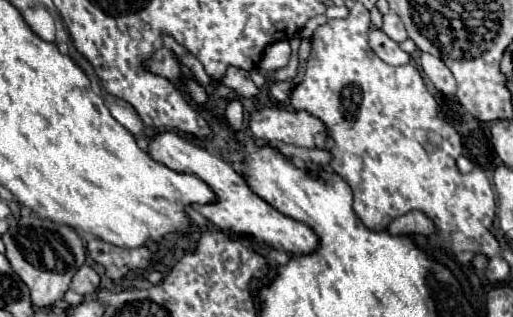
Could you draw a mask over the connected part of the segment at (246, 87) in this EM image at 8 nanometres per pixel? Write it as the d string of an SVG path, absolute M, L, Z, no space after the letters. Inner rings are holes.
M229 66L229 70L225 72L225 76L219 78L217 82L223 84L223 86L233 88L233 90L235 90L239 96L243 96L243 98L251 98L251 96L259 94L257 86L255 86L253 80L249 78L249 72L247 72L247 70L241 70L241 68L237 68L237 66Z

